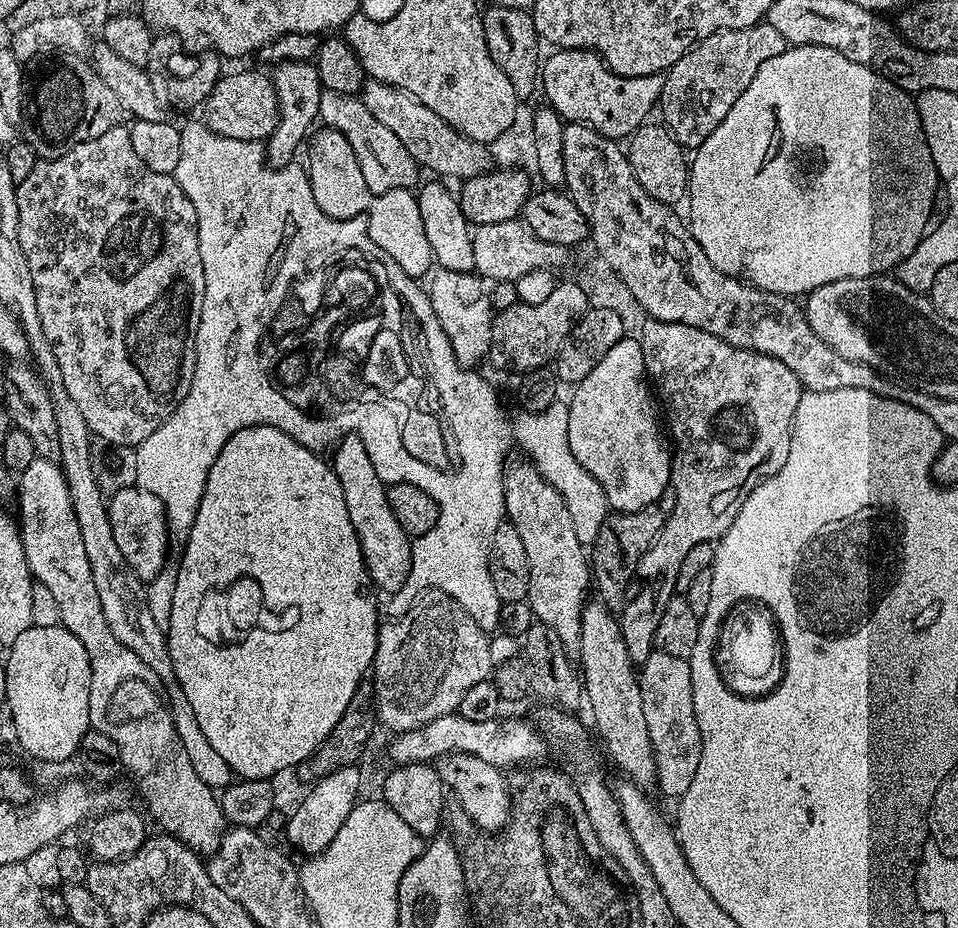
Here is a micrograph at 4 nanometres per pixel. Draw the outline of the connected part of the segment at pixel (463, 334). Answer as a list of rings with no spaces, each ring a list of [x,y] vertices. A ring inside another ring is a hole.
[[[441,267],[435,269],[433,274],[426,291],[431,305],[434,306],[439,325],[442,326],[454,350],[456,361],[461,367],[477,367],[476,364],[487,357],[489,346],[492,344],[494,319],[491,300],[486,288],[485,290],[483,288],[485,287],[483,279],[472,272],[454,271]]]

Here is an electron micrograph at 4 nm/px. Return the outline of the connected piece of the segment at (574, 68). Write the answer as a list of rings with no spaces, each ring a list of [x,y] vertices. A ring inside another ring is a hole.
[[[561,48],[551,53],[553,56],[543,61],[542,64],[542,92],[543,98],[554,111],[560,115],[564,122],[574,124],[588,124],[598,134],[609,136],[611,140],[620,142],[631,137],[632,133],[653,115],[657,107],[664,76],[639,76],[630,78],[629,76],[619,76],[614,74],[604,65],[604,61],[595,52],[587,52],[585,48]]]

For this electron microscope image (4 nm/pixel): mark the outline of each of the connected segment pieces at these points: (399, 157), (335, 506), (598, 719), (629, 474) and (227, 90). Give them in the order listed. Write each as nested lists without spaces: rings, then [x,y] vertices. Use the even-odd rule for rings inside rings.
[[[321,91],[319,119],[327,127],[340,131],[350,142],[351,149],[357,155],[362,175],[366,178],[366,184],[372,192],[373,197],[386,194],[386,190],[398,190],[407,188],[409,190],[417,187],[422,168],[417,164],[410,151],[406,150],[397,135],[387,126],[382,126],[370,110],[366,110],[363,99],[359,95],[338,94],[337,92]]]
[[[259,424],[235,432],[222,446],[218,458],[214,458],[214,466],[210,466],[206,490],[198,502],[198,512],[194,514],[194,524],[186,534],[185,540],[188,541],[184,544],[184,553],[180,556],[180,564],[175,565],[174,606],[170,606],[170,622],[166,629],[172,674],[182,694],[186,694],[186,702],[190,702],[194,718],[198,718],[198,726],[202,726],[206,742],[218,750],[218,755],[232,767],[237,777],[245,780],[276,778],[279,772],[287,768],[288,771],[295,769],[297,764],[303,762],[324,741],[326,734],[338,726],[342,710],[346,710],[350,698],[354,698],[362,681],[369,675],[376,653],[376,636],[380,632],[380,624],[376,620],[376,600],[372,597],[368,567],[360,549],[358,534],[354,534],[354,522],[350,522],[350,510],[346,510],[346,498],[336,472],[331,463],[320,456],[323,455],[302,446],[293,436],[287,436],[274,426]],[[243,576],[260,587],[260,596],[264,599],[264,605],[253,606],[252,617],[232,617],[226,605],[208,604],[208,595],[215,588],[228,588],[232,580],[240,580]]]
[[[585,603],[580,615],[578,668],[582,673],[582,692],[592,707],[596,732],[608,756],[625,772],[627,779],[645,790],[656,782],[654,752],[650,746],[650,730],[646,730],[646,714],[642,714],[642,690],[637,665],[633,664],[622,642],[620,621],[603,603]]]
[[[639,339],[614,342],[602,354],[602,362],[571,392],[572,400],[567,401],[570,450],[602,486],[609,509],[633,512],[658,504],[672,482],[672,453],[650,391]]]
[[[232,72],[221,75],[202,105],[202,122],[214,134],[239,140],[267,141],[280,117],[278,94],[271,79],[260,72]]]

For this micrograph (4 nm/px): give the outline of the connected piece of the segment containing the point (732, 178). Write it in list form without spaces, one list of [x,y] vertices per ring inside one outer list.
[[[798,44],[784,49],[782,54],[762,62],[762,66],[750,86],[740,92],[740,97],[730,106],[730,112],[695,149],[690,160],[690,175],[686,205],[686,220],[692,229],[692,236],[702,246],[702,254],[714,262],[722,274],[734,276],[761,288],[764,292],[773,292],[789,298],[804,298],[809,292],[818,290],[818,286],[826,286],[830,282],[838,282],[846,278],[866,278],[888,274],[896,265],[910,255],[914,246],[929,231],[928,219],[932,216],[932,207],[938,196],[938,177],[936,167],[930,154],[930,146],[924,137],[920,115],[916,109],[916,101],[911,95],[879,76],[874,70],[862,66],[858,62],[850,62],[846,54],[838,54],[838,50],[830,50],[826,46],[810,46]]]

